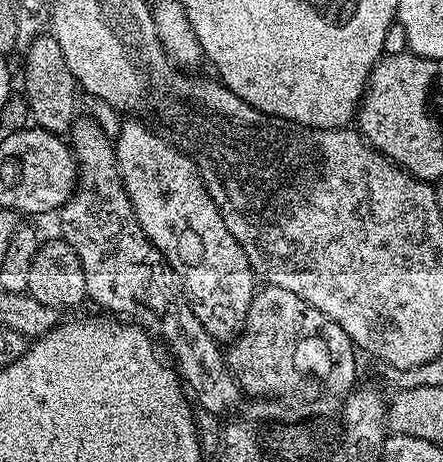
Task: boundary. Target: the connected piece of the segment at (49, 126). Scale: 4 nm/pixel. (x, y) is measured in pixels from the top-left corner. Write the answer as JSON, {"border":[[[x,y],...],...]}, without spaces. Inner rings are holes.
{"border":[[[51,33],[38,34],[25,51],[25,89],[23,96],[29,103],[29,113],[36,126],[49,131],[53,135],[64,136],[78,118],[77,95],[79,88],[71,69],[67,69],[67,60],[63,57],[63,49],[59,49],[59,41]]]}

